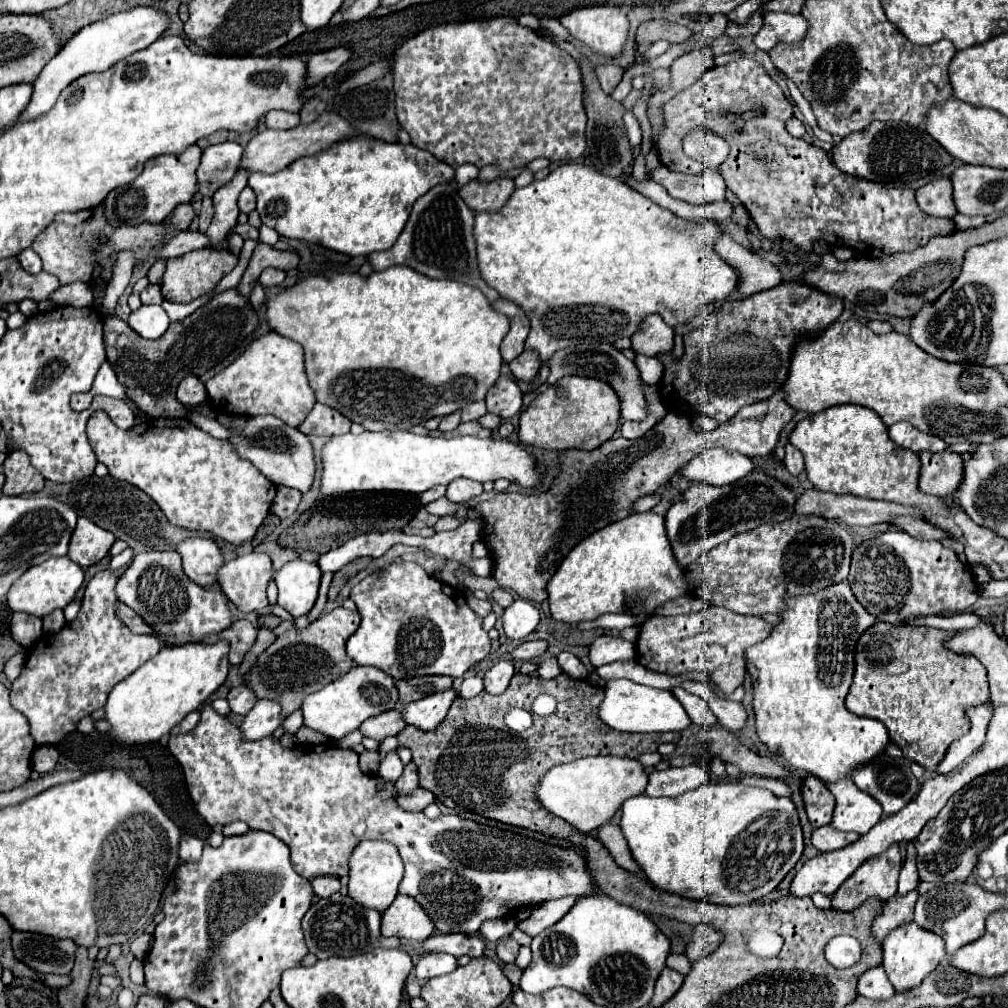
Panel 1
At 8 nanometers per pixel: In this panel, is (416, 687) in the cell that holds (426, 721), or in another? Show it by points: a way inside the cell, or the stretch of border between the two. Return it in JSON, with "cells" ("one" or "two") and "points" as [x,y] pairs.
{"cells":"two","points":[[401,706],[453,687]]}

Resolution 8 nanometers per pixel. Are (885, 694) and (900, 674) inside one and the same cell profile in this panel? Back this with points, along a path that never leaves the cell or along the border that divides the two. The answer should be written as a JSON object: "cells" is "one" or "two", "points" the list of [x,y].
{"cells":"one","points":[[889,680]]}

